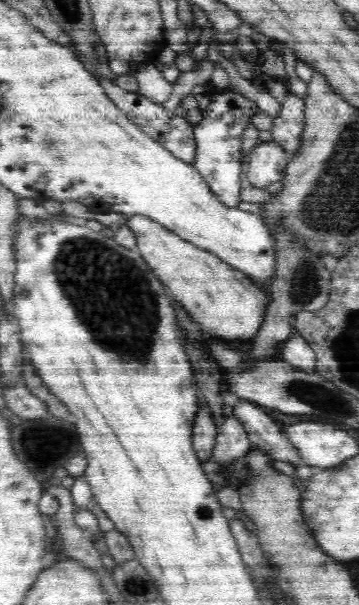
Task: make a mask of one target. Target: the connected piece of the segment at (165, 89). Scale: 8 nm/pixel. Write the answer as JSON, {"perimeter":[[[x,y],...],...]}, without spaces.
{"perimeter":[[[143,61],[134,74],[138,81],[138,92],[152,102],[171,104],[172,83],[164,79],[161,70],[153,64]]]}

